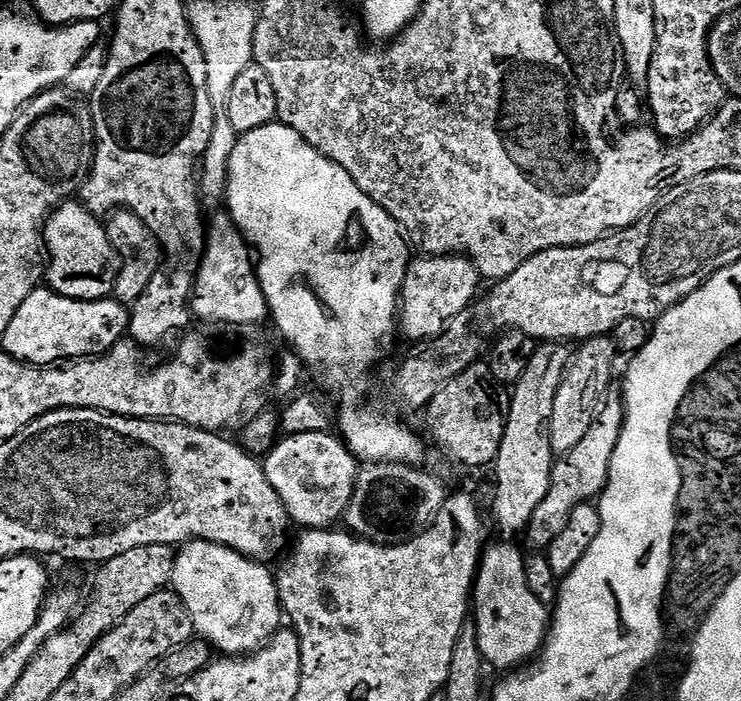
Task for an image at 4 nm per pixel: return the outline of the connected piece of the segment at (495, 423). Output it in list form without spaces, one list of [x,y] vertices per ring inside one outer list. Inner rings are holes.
[[[487,362],[471,364],[458,378],[446,382],[428,404],[428,432],[452,460],[468,468],[484,468],[495,461],[506,434],[510,396],[497,382]]]

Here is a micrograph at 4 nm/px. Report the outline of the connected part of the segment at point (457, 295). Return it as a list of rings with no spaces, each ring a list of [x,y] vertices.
[[[418,256],[408,264],[406,278],[403,279],[403,290],[398,306],[398,328],[410,342],[423,342],[443,332],[445,326],[458,314],[470,308],[478,288],[482,285],[482,277],[473,266],[471,260],[463,256]]]

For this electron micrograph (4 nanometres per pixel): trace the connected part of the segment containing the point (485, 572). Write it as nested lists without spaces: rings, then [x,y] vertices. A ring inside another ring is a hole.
[[[492,544],[483,549],[474,585],[474,623],[485,665],[516,670],[540,655],[550,627],[549,605],[534,598],[526,586],[525,553],[512,544]]]

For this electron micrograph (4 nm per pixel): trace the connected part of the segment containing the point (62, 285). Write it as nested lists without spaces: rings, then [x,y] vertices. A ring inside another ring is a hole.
[[[62,202],[44,221],[46,284],[71,300],[102,300],[116,291],[118,257],[110,246],[108,229],[80,202]]]

